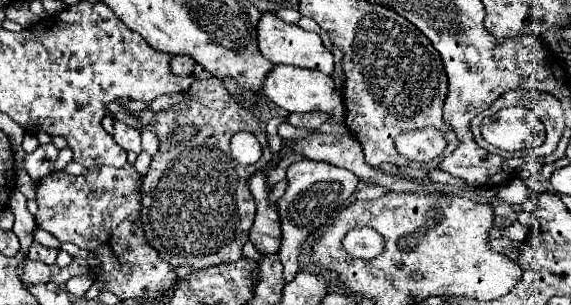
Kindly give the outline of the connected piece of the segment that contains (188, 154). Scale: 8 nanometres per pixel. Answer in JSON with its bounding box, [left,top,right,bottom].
[128,78,272,268]

